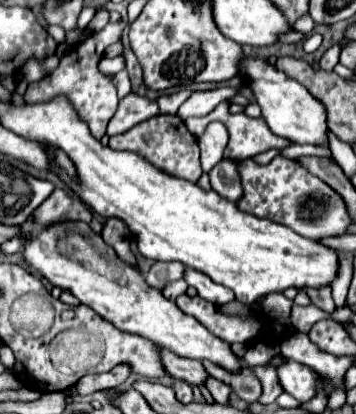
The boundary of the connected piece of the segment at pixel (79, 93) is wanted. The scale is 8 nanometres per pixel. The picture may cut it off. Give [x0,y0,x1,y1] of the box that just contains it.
[24,23,124,139]

